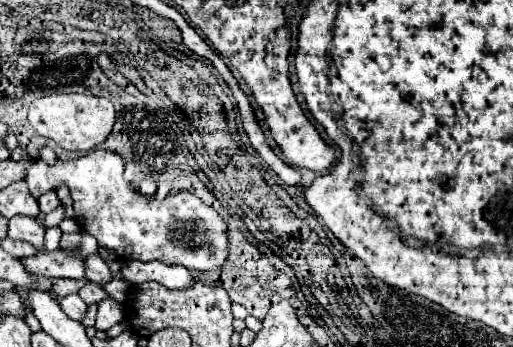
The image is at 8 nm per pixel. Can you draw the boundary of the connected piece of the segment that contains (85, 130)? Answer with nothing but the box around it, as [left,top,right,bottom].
[28,94,116,152]

